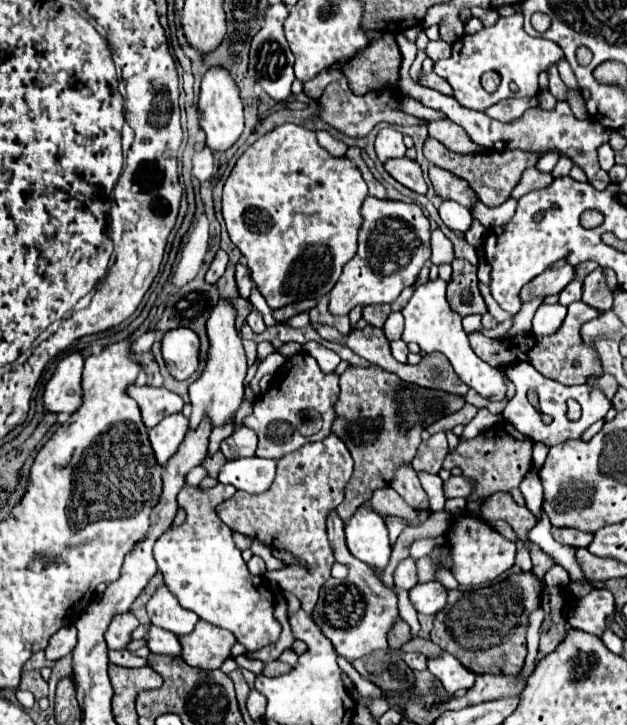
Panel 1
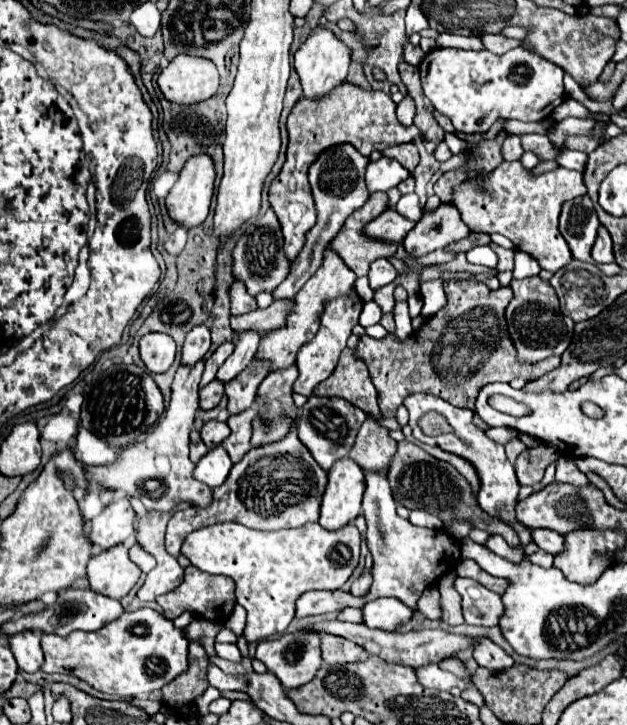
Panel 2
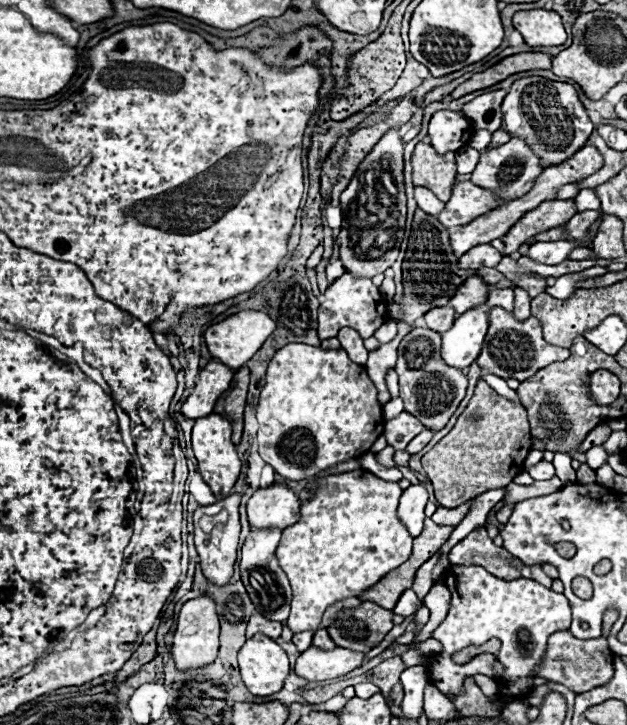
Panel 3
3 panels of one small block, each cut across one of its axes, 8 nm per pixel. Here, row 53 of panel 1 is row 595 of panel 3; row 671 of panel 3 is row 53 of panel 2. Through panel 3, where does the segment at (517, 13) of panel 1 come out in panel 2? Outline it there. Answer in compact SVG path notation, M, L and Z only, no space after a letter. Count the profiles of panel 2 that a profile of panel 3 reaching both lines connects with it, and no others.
M434 48L420 62L420 80L424 94L432 106L450 118L454 128L462 134L486 132L498 118L514 118L520 122L540 122L544 114L554 110L564 102L564 70L534 52L524 48L512 48L502 56L496 56L488 50L460 50L460 48Z

